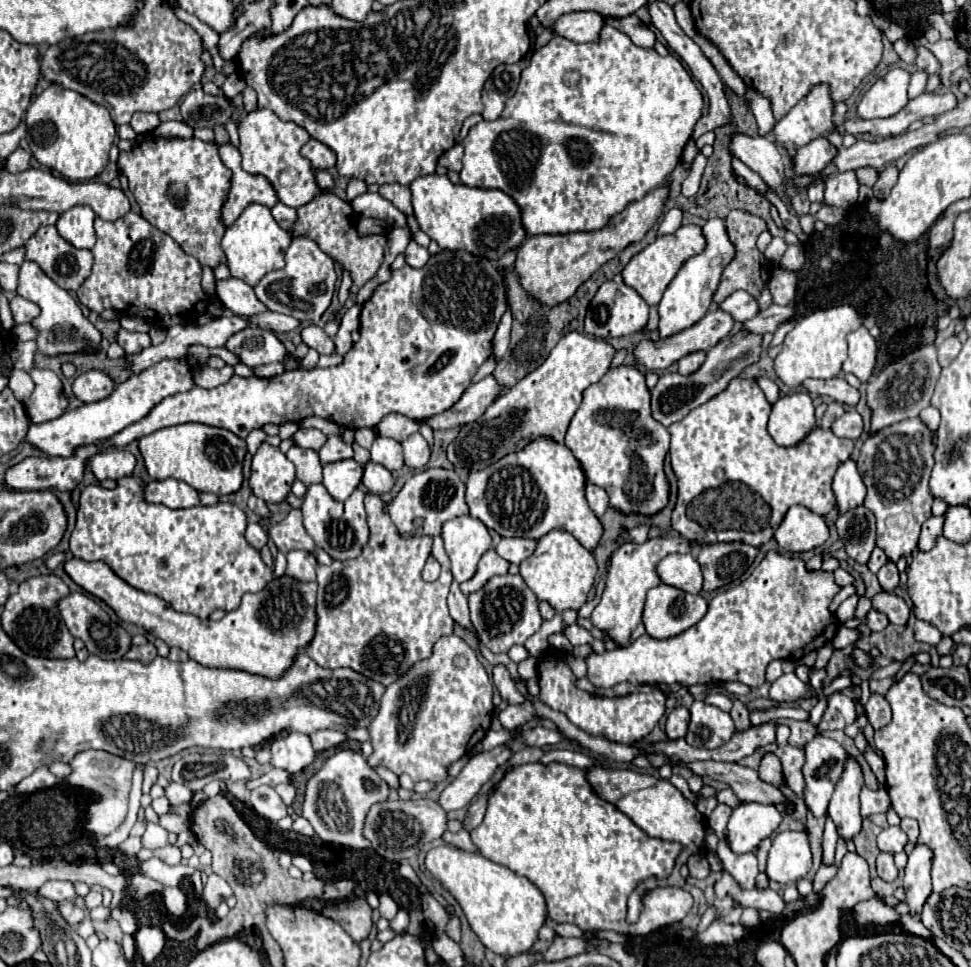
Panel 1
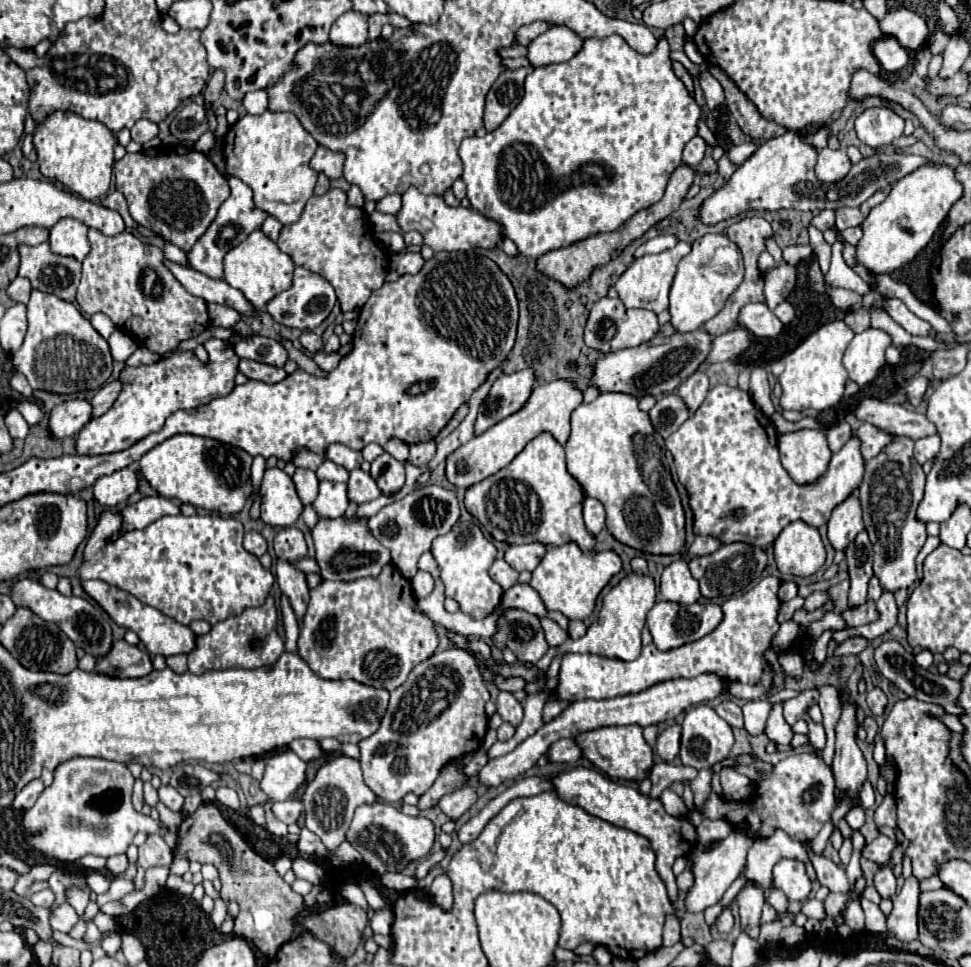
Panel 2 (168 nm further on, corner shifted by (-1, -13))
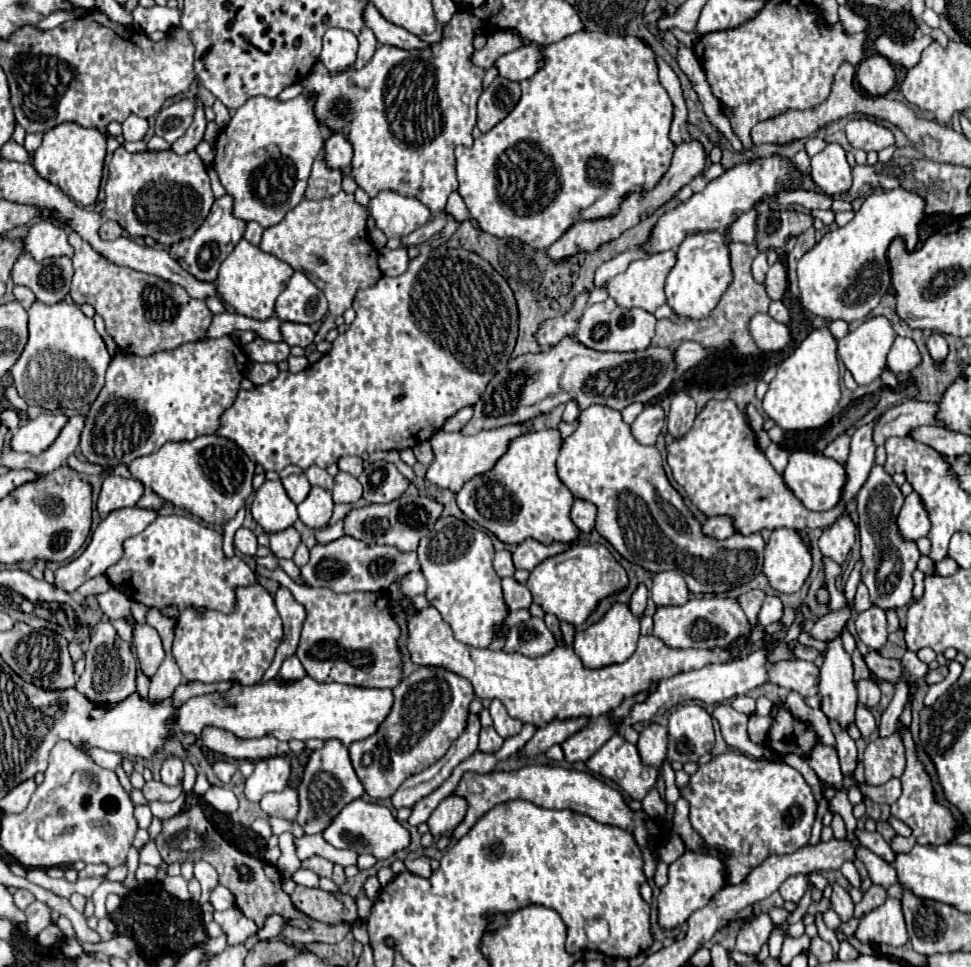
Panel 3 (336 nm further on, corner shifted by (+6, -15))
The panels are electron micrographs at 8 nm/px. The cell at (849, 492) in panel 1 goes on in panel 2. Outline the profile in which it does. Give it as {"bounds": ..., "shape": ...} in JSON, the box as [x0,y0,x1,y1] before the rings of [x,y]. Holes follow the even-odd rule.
{"bounds":[828,493,864,549],"shape":[[[852,493],[850,497],[846,497],[846,501],[842,501],[842,505],[834,507],[828,521],[828,539],[834,549],[844,549],[862,529],[864,523],[860,499]]]}

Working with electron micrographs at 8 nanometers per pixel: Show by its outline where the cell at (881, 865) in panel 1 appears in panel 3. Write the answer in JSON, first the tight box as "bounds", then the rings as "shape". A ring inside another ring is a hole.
{"bounds":[855,885,887,919],"shape":[[[873,885],[873,887],[863,895],[863,899],[855,905],[855,917],[861,919],[865,913],[873,911],[875,907],[879,907],[885,899],[887,899],[887,891],[885,891],[883,887],[879,887],[879,885]]]}

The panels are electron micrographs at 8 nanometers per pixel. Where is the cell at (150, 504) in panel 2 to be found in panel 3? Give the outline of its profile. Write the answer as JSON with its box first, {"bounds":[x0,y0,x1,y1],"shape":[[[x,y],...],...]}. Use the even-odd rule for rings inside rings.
{"bounds":[53,507,157,593],"shape":[[[129,507],[129,509],[117,509],[113,513],[109,513],[99,525],[97,529],[93,531],[91,535],[91,543],[87,545],[87,549],[77,557],[73,559],[71,563],[67,563],[65,567],[59,567],[55,569],[55,583],[53,587],[57,589],[63,589],[67,593],[73,593],[77,591],[87,579],[93,579],[97,575],[103,575],[107,571],[107,567],[115,565],[121,557],[123,557],[123,541],[141,533],[153,519],[157,517],[155,511],[149,511],[149,509],[139,509],[139,507]]]}

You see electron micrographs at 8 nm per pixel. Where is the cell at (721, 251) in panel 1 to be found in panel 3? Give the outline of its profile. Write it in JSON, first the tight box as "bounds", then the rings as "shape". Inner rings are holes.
{"bounds":[665,231,731,319],"shape":[[[719,231],[695,233],[689,235],[677,249],[677,263],[671,269],[665,283],[667,303],[679,317],[703,319],[713,311],[713,307],[717,305],[729,283],[731,283],[731,265],[723,233]]]}

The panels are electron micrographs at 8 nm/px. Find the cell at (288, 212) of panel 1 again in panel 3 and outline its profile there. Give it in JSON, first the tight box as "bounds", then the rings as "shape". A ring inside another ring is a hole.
{"bounds":[243,221,265,245],"shape":[[[249,221],[249,223],[247,223],[247,227],[245,227],[245,235],[243,235],[243,237],[245,237],[251,245],[259,245],[263,231],[265,231],[265,229],[263,229],[259,223]]]}

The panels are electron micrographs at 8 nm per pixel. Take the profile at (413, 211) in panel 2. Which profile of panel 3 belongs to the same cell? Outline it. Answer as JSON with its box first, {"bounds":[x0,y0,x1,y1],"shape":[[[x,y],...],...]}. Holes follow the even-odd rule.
{"bounds":[369,191,431,237],"shape":[[[381,191],[369,201],[369,215],[375,227],[387,237],[405,237],[431,219],[431,211],[415,197],[403,197],[395,191]]]}

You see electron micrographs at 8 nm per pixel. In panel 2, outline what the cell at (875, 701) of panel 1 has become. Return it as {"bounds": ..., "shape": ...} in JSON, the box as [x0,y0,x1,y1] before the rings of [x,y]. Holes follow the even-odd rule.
{"bounds":[866,687,886,717],"shape":[[[874,687],[874,689],[868,691],[868,695],[866,695],[866,703],[868,703],[872,715],[874,715],[874,717],[880,717],[880,715],[884,713],[884,709],[886,709],[886,695],[882,693],[882,689]]]}

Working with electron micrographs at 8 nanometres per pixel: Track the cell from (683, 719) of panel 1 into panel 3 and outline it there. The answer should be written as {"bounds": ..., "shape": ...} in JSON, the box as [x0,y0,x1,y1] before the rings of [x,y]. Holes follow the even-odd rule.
{"bounds":[637,723,667,767],"shape":[[[649,723],[637,741],[637,751],[641,755],[643,765],[661,767],[667,755],[667,729],[659,723]]]}

